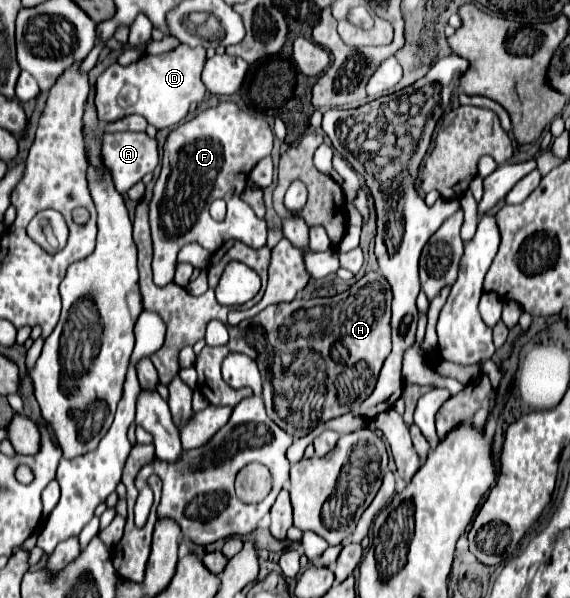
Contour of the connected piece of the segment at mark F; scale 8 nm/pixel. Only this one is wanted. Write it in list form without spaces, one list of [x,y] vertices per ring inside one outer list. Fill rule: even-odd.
[[[219,102],[171,130],[163,146],[161,174],[155,180],[149,214],[155,252],[153,280],[157,286],[165,286],[173,280],[177,252],[189,242],[199,242],[209,252],[215,252],[229,238],[241,240],[255,250],[267,244],[267,224],[241,200],[241,192],[255,164],[269,156],[271,150],[271,126],[243,112],[235,102]],[[215,198],[227,202],[227,216],[223,222],[215,222],[209,214],[209,204]]]

